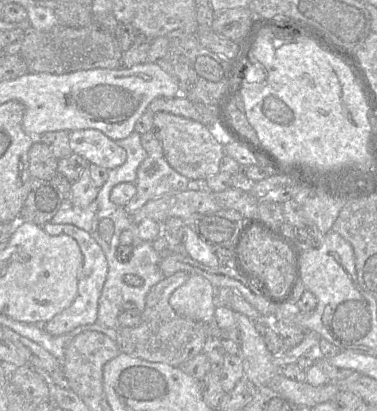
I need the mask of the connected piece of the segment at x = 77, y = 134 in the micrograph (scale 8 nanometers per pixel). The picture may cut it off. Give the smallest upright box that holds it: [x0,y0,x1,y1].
[69,129,126,170]

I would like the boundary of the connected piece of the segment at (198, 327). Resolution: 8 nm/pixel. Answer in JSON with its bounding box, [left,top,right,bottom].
[116,271,207,367]

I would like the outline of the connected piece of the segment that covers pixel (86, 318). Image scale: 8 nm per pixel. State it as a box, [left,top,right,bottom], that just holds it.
[43,222,108,336]

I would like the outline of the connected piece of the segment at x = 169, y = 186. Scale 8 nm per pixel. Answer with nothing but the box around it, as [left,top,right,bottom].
[123,156,189,216]

